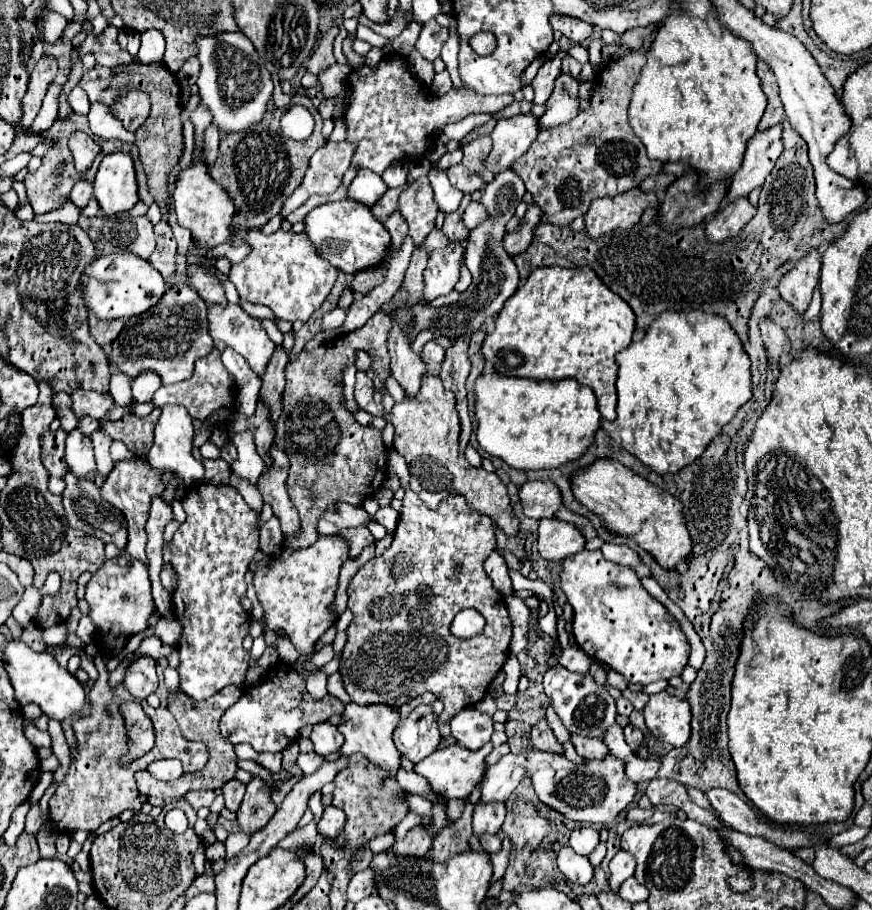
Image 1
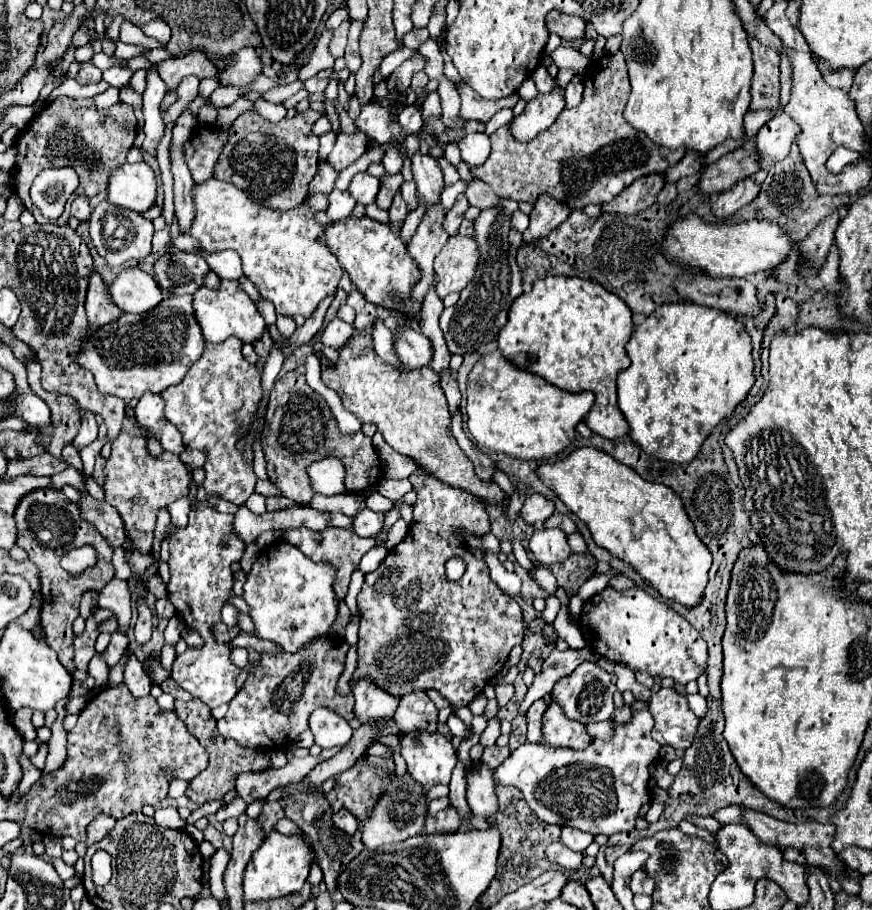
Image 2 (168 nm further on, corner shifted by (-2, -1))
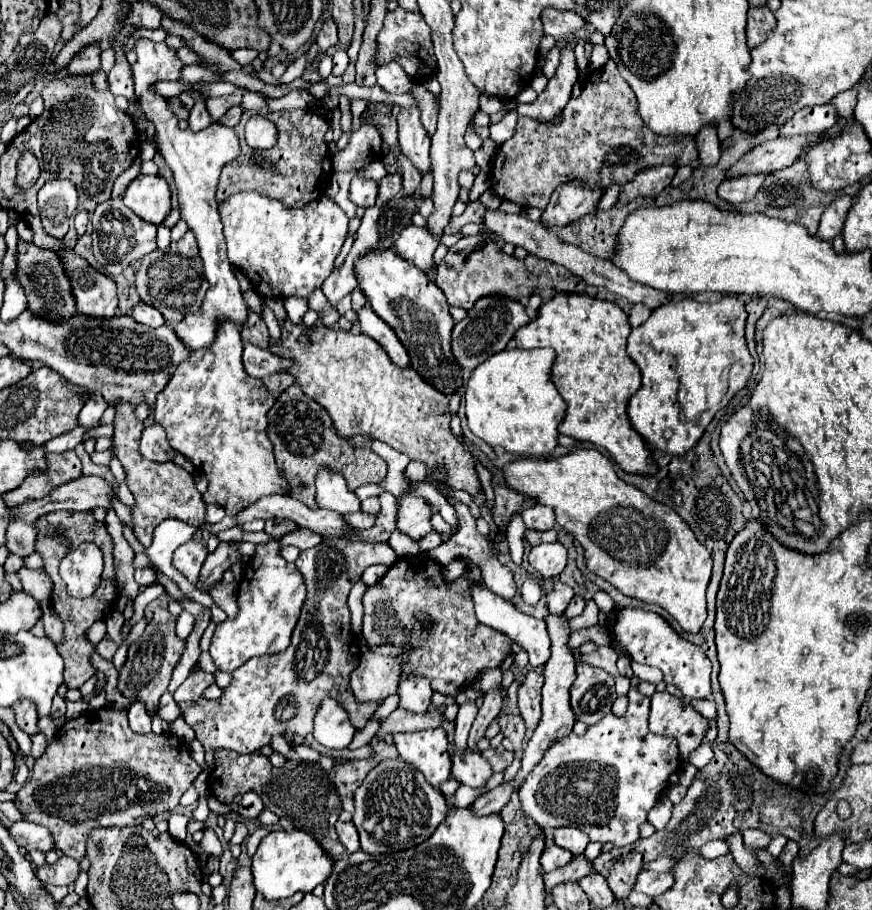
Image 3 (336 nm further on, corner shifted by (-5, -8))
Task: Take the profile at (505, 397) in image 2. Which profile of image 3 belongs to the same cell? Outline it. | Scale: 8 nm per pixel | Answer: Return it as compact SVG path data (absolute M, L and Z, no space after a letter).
M504 349L484 363L480 363L468 385L466 385L466 417L470 431L486 441L490 447L500 447L512 455L520 457L546 457L552 455L558 447L558 425L566 417L566 403L560 397L558 389L550 381L550 361L554 359L552 349Z

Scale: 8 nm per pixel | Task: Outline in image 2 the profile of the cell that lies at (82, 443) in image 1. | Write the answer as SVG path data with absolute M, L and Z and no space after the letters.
M83 410L83 412L81 412L81 428L79 428L79 434L77 434L75 440L73 440L73 446L85 448L87 444L91 444L91 442L97 438L97 428L99 428L99 426L97 426L97 422L95 422L95 414Z

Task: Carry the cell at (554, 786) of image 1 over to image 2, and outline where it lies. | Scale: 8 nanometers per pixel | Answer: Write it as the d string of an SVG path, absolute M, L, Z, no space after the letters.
M616 664L613 674L616 676L616 687L620 692L630 690L635 696L635 700L643 702L645 708L633 710L633 718L629 724L619 724L611 718L613 722L613 736L611 740L591 740L591 744L583 750L573 750L573 748L555 748L549 744L523 744L511 756L493 772L495 782L503 786L515 786L521 790L523 798L527 800L529 806L533 806L533 814L539 820L545 820L547 824L559 824L559 826L571 826L579 828L585 832L591 832L593 836L605 834L613 836L617 832L627 832L635 828L635 820L639 814L639 808L645 802L651 802L649 796L649 766L659 758L661 746L651 738L651 728L653 728L653 716L649 712L649 698L651 698L651 688L643 686L637 682L634 671L623 664Z

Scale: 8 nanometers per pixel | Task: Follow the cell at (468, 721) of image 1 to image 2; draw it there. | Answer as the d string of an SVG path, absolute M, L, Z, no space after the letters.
M451 714L449 718L447 718L447 726L449 726L449 730L451 730L451 734L455 736L455 738L465 738L465 736L471 736L471 732L467 730L467 726L457 718L457 714Z

